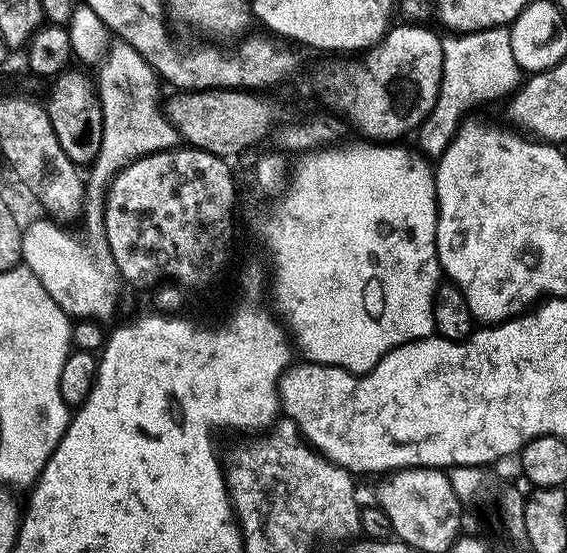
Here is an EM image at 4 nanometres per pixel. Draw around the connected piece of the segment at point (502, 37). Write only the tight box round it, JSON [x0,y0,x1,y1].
[415,26,523,160]

